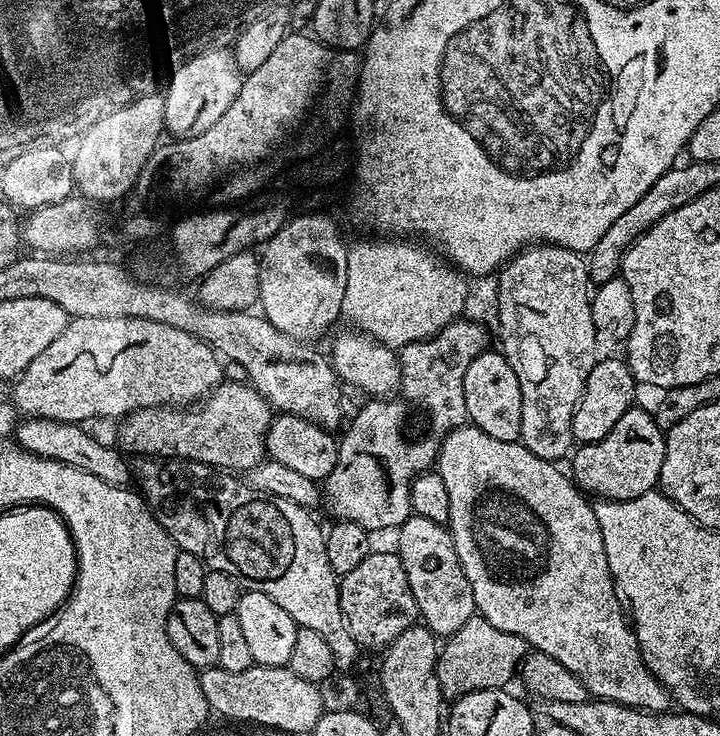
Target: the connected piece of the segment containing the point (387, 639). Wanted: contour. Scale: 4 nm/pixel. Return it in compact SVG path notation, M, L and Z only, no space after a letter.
M395 551L369 552L362 562L358 562L358 566L354 566L354 570L350 570L350 574L339 577L339 582L344 621L349 634L361 649L383 650L394 642L394 638L398 638L398 634L402 634L402 630L417 623L414 590L410 590L406 570Z

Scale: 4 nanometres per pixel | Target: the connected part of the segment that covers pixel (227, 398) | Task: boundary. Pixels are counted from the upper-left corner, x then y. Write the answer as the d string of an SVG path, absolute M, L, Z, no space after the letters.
M221 382L204 397L202 402L197 402L191 406L165 406L162 408L139 408L137 412L130 412L127 416L123 417L119 421L120 424L120 441L118 441L119 447L123 449L125 453L133 454L132 452L140 452L136 454L143 454L148 458L172 458L176 457L181 460L190 460L198 464L205 466L211 466L216 470L236 470L232 468L241 468L241 470L247 470L253 468L255 464L260 463L265 459L266 449L264 443L266 442L266 436L268 434L268 428L272 425L272 418L274 412L270 407L267 400L252 387L251 384L245 383L227 383Z

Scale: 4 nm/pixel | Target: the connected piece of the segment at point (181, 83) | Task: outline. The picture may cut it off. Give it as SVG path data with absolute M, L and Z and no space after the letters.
M210 47L207 50L203 50L198 53L196 57L190 57L189 60L185 61L183 64L180 64L171 69L172 77L168 80L168 89L162 92L164 98L164 127L170 133L173 132L173 137L179 138L180 140L188 140L191 136L200 136L206 130L210 130L210 126L214 126L214 122L218 122L218 118L222 118L222 114L226 114L226 110L230 110L230 102L234 102L234 98L238 98L238 90L244 85L244 76L241 73L240 67L236 64L235 55L231 51L228 52L224 48L212 48Z

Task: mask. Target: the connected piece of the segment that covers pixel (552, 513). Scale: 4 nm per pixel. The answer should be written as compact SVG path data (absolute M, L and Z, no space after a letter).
M475 426L452 429L452 433L440 444L438 471L442 482L446 482L446 495L450 498L450 514L446 527L452 533L452 545L458 554L458 562L462 562L462 570L470 582L470 590L474 590L476 611L486 617L491 624L498 626L498 630L506 630L506 634L518 634L518 638L528 643L529 649L550 654L550 658L562 662L566 670L580 677L589 697L618 702L622 706L642 708L649 712L669 711L670 693L644 665L636 634L630 627L630 620L622 607L621 597L616 595L616 587L612 584L610 566L606 562L606 546L602 546L602 530L598 526L595 507L590 503L589 497L576 487L571 475L567 471L559 472L556 468L559 467L553 461L530 454L530 450L526 450L523 444L498 442L498 438L490 438L490 434Z

